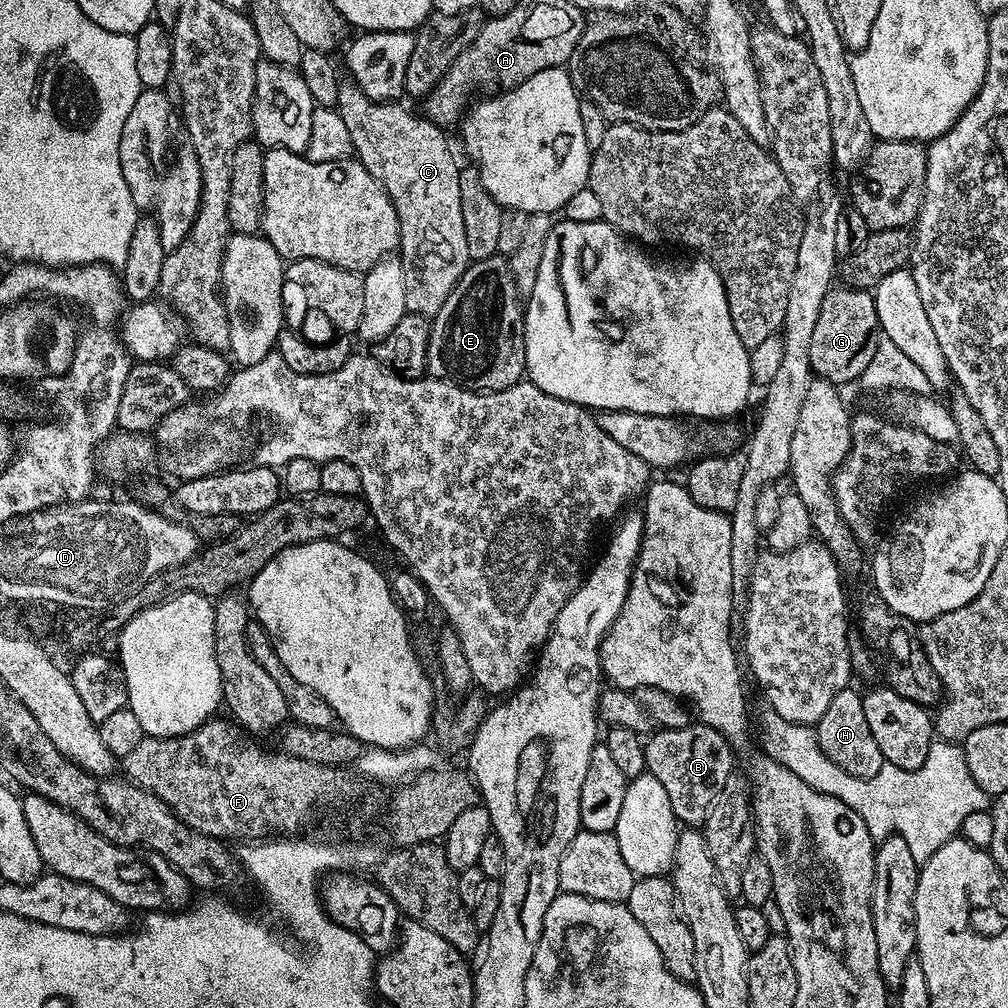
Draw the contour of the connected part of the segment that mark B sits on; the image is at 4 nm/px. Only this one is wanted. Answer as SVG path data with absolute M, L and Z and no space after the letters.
M699 722L681 728L660 728L647 737L647 775L658 778L670 798L670 810L684 826L702 826L718 798L722 786L733 776L733 745L718 730Z

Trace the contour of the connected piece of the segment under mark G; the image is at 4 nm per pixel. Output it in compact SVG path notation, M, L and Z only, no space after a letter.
M836 286L829 289L819 310L817 325L810 338L810 366L819 379L837 386L859 381L870 366L880 336L876 299L867 289Z

